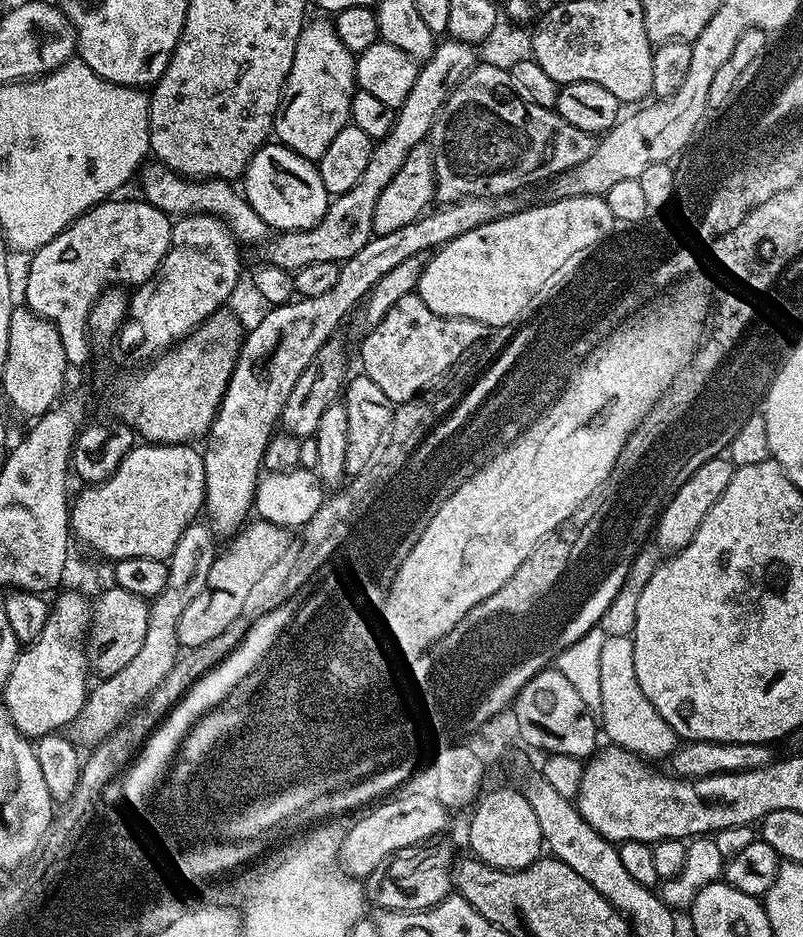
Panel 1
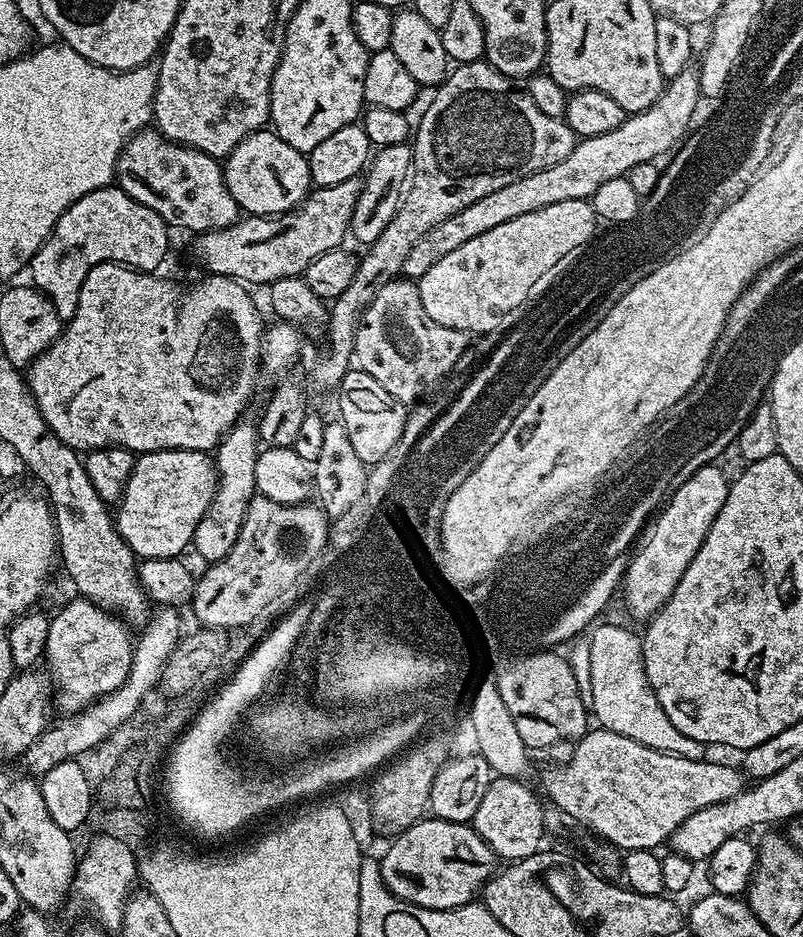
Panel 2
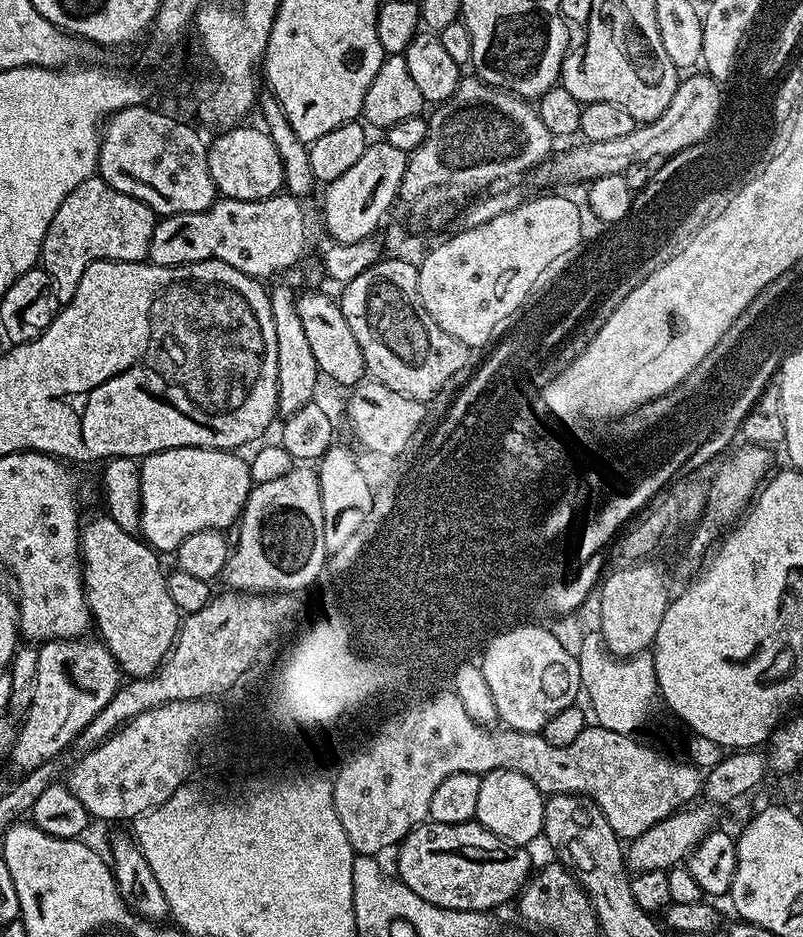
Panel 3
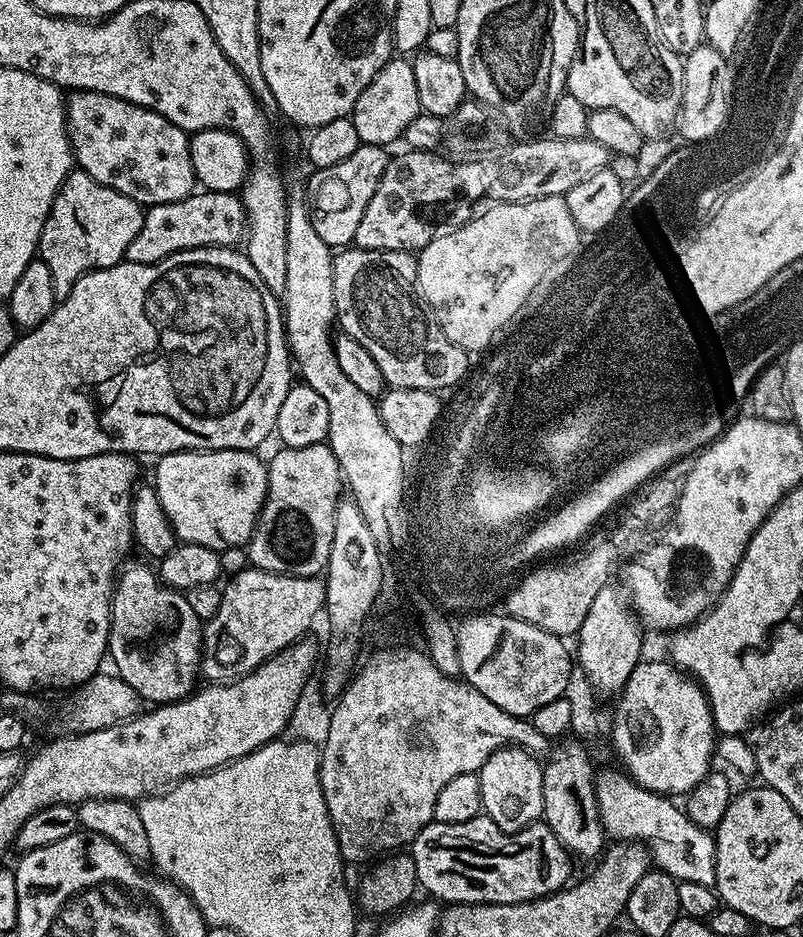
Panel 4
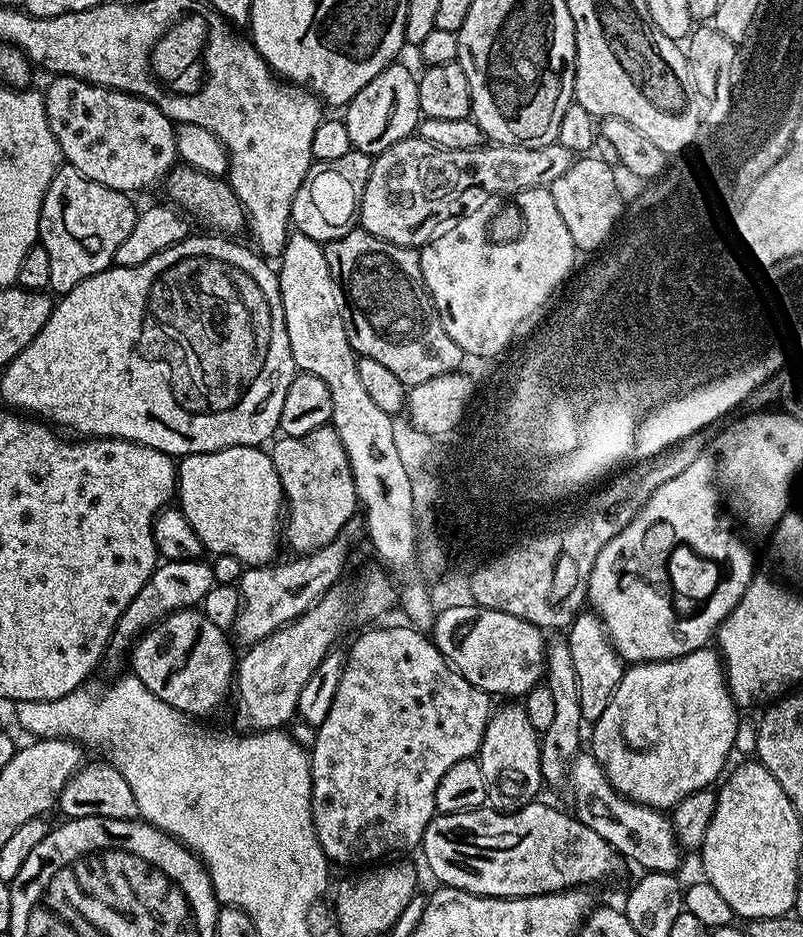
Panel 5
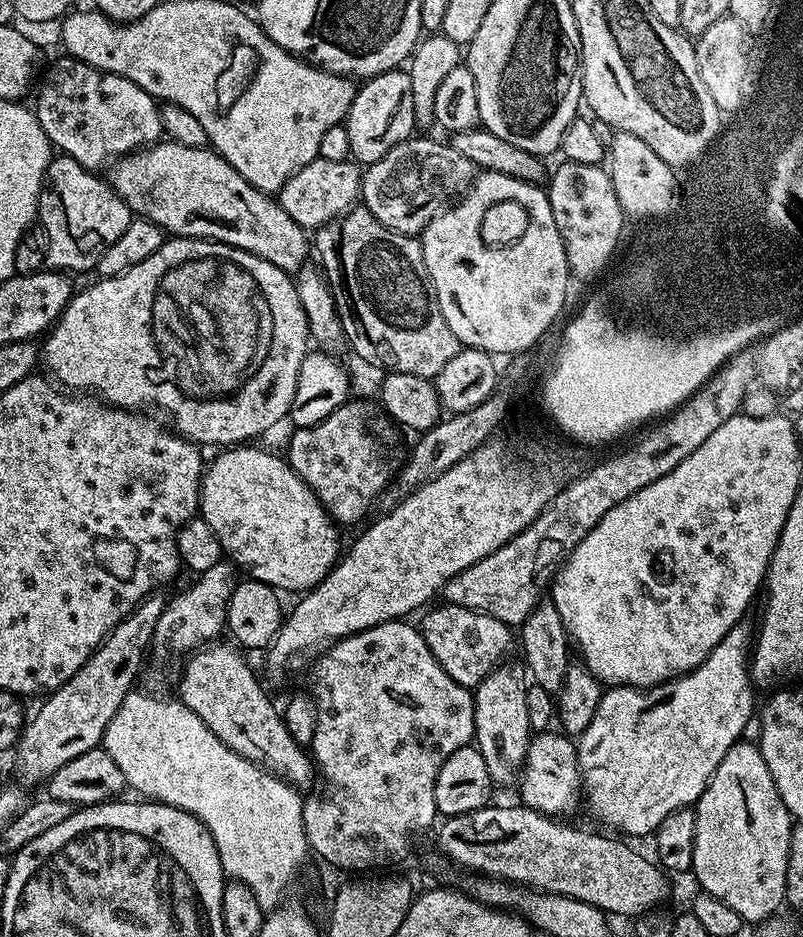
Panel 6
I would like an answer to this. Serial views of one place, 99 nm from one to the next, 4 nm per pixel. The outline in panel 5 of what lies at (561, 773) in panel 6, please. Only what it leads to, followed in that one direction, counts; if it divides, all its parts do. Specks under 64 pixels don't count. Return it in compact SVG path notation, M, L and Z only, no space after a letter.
M581 750L576 753L568 769L567 783L572 784L572 792L576 795L576 819L590 826L594 834L606 838L608 845L625 861L633 860L644 872L677 871L682 849L676 842L671 819L661 809L628 800L618 790L614 790L591 751Z

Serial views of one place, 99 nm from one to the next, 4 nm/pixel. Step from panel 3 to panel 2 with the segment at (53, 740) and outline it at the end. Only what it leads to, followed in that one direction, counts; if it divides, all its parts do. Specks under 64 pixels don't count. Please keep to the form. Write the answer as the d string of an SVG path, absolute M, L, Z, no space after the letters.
M75 598L57 616L49 619L50 634L46 638L46 668L54 681L54 704L57 709L61 708L64 714L75 714L89 704L102 697L110 695L130 674L132 665L132 653L134 651L133 637L128 637L129 625L125 624L119 616L100 607L93 600Z

